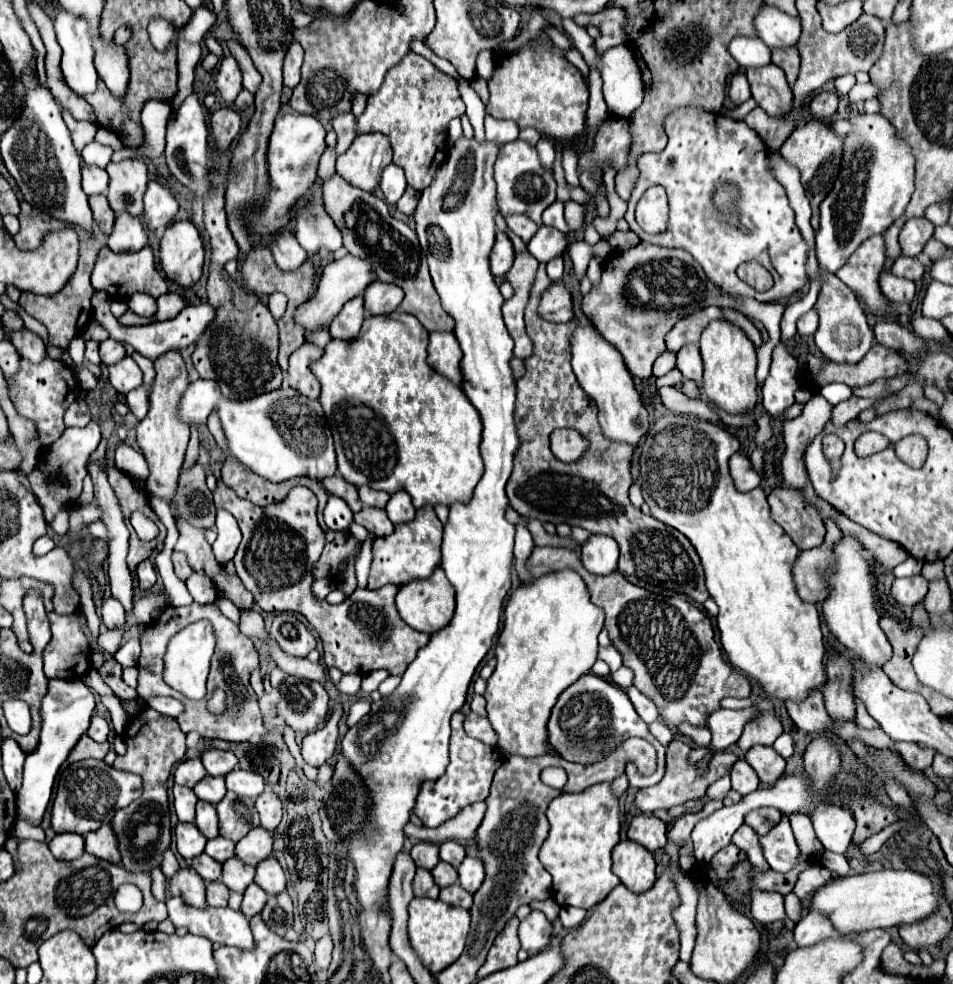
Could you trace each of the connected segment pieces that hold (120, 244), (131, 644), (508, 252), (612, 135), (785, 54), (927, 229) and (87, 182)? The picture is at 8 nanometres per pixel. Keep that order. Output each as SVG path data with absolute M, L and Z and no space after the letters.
M121 213L115 219L115 227L107 245L115 253L135 253L147 245L147 233L137 217Z
M139 637L127 639L123 643L123 647L119 647L119 651L117 651L117 663L121 663L123 667L135 667L137 659L139 659L139 653L141 653Z
M497 233L497 241L491 251L491 273L503 277L515 261L515 249L511 249L511 239L505 233Z
M609 118L595 135L595 147L591 151L583 149L579 157L579 179L581 187L595 197L597 193L597 183L591 179L591 165L597 163L603 167L605 161L611 161L617 171L621 171L627 163L627 151L631 145L631 133L629 133L629 123L627 119Z
M789 47L787 51L771 51L773 53L773 63L781 67L787 75L787 81L793 85L799 75L799 53L795 47Z
M915 217L915 219L907 219L901 235L899 235L899 243L903 249L905 257L915 257L921 253L923 245L931 239L933 235L933 223L927 221L925 217Z
M83 165L83 191L87 195L107 193L107 185L109 185L109 175L105 169Z

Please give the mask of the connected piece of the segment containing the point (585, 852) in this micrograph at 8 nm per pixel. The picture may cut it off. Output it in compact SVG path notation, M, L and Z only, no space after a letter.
M601 783L593 785L581 793L561 793L547 811L547 819L551 823L549 837L545 839L539 859L543 867L551 873L553 877L553 899L563 907L581 907L581 909L591 909L597 903L601 903L613 887L617 887L621 881L617 875L611 871L611 849L619 843L619 831L621 831L621 821L619 821L619 803L617 797L613 797L611 783Z

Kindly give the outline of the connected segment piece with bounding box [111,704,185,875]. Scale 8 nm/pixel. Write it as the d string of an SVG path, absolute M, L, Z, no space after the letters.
M145 705L131 717L127 729L137 727L135 733L127 731L123 735L127 743L127 753L117 757L113 767L119 771L137 773L143 777L143 795L135 799L125 809L119 809L111 819L111 827L115 831L121 867L129 873L147 873L155 867L161 867L163 853L171 845L171 821L169 821L169 799L167 799L167 779L177 761L185 757L185 733L179 729L175 717L161 715Z

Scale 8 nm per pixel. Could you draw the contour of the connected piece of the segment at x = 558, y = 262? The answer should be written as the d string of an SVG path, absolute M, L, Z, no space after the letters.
M559 257L559 259L551 259L549 263L547 263L547 275L549 275L549 279L555 283L559 283L561 281L561 277L563 277L563 259Z

